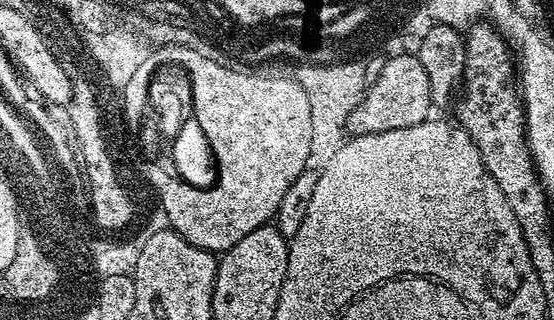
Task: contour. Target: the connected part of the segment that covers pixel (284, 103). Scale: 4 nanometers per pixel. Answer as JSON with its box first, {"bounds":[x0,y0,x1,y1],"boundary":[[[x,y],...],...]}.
{"bounds":[140,47,315,254],"boundary":[[[175,47],[171,50],[169,56],[172,57],[172,64],[180,64],[190,73],[192,94],[194,95],[193,117],[203,127],[204,134],[207,135],[211,149],[214,151],[218,171],[216,183],[213,188],[196,189],[175,176],[166,166],[167,171],[154,162],[144,163],[140,172],[143,178],[152,186],[163,210],[166,211],[166,220],[170,223],[167,225],[173,231],[179,232],[192,246],[202,248],[205,252],[221,254],[227,252],[232,246],[236,246],[236,242],[240,242],[240,238],[244,238],[244,234],[252,234],[252,230],[256,230],[262,224],[271,223],[275,219],[280,206],[280,198],[284,198],[288,186],[292,186],[292,182],[296,182],[296,174],[300,174],[311,163],[310,151],[315,147],[312,142],[312,110],[308,106],[308,94],[302,89],[301,83],[297,79],[289,80],[286,76],[257,76],[254,72],[237,72],[236,69],[229,68],[228,65],[221,64],[220,61],[213,60],[210,56],[201,56],[194,48],[197,47]]]}

